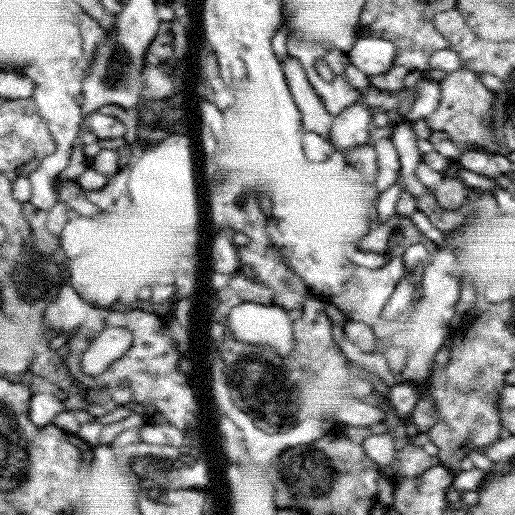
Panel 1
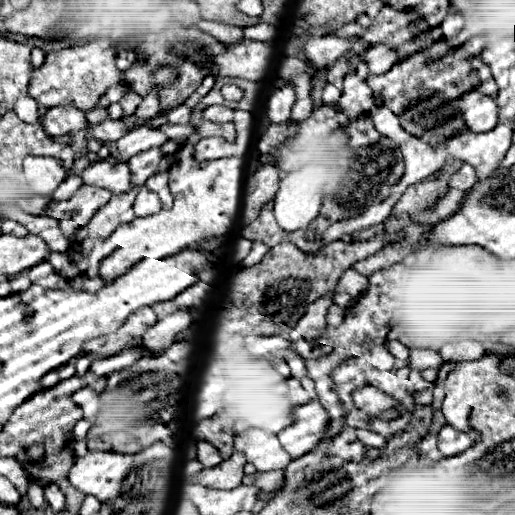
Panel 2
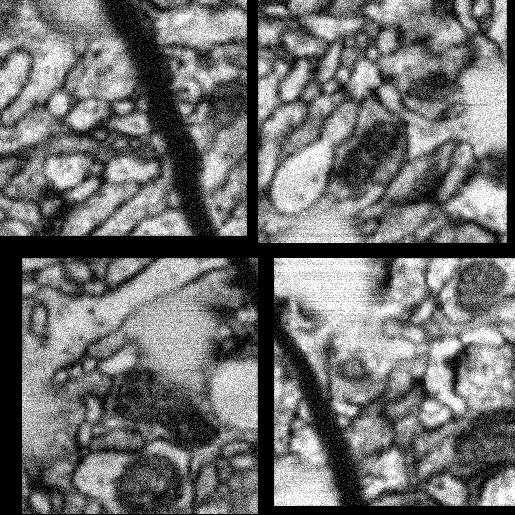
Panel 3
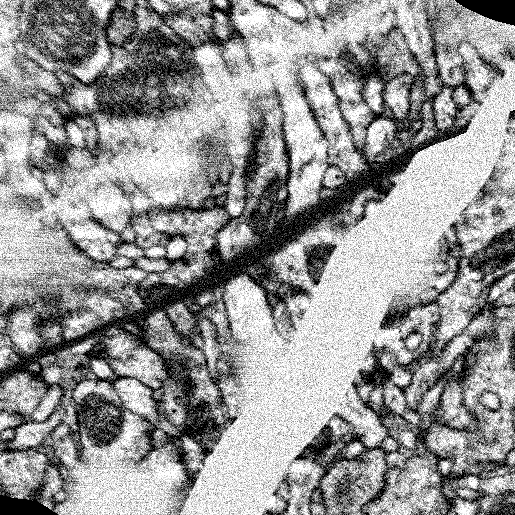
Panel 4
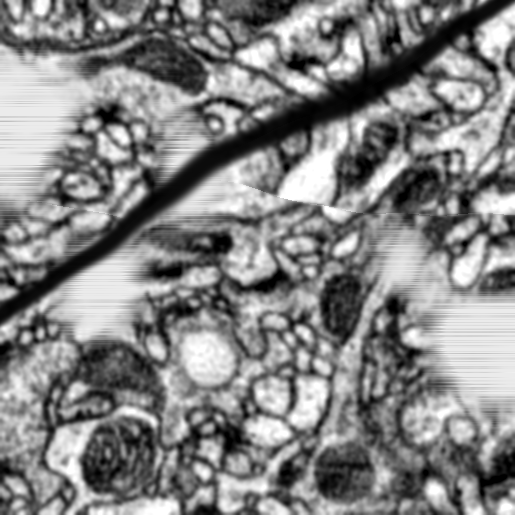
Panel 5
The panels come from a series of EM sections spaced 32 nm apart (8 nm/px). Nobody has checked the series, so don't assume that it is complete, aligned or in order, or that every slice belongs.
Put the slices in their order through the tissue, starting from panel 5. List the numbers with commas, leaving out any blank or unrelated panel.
5, 4, 3, 2, 1

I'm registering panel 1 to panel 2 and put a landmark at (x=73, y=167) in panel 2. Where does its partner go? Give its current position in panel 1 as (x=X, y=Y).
(x=375, y=88)

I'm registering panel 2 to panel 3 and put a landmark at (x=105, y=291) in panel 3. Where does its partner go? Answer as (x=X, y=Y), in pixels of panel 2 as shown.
(x=97, y=289)

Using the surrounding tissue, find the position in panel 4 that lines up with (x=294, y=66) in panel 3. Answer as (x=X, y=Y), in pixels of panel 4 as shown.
(x=404, y=368)

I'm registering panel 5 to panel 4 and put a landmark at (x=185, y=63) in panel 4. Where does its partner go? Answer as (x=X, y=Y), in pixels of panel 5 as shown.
(x=94, y=347)

